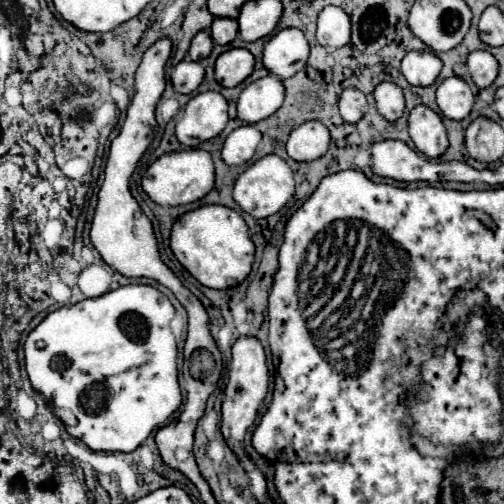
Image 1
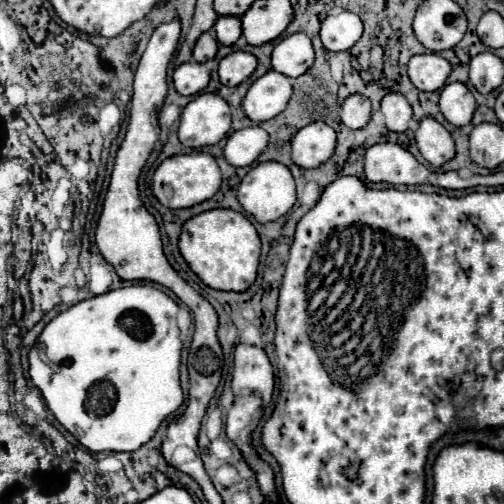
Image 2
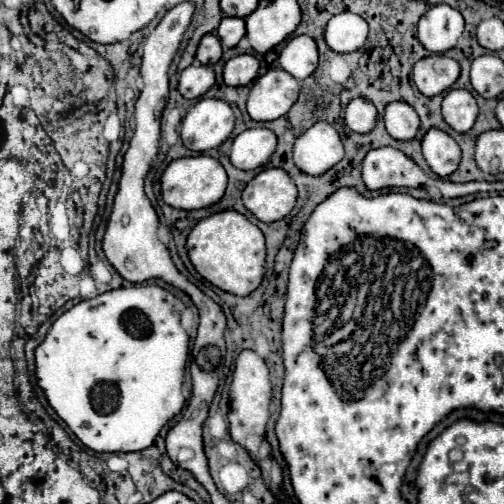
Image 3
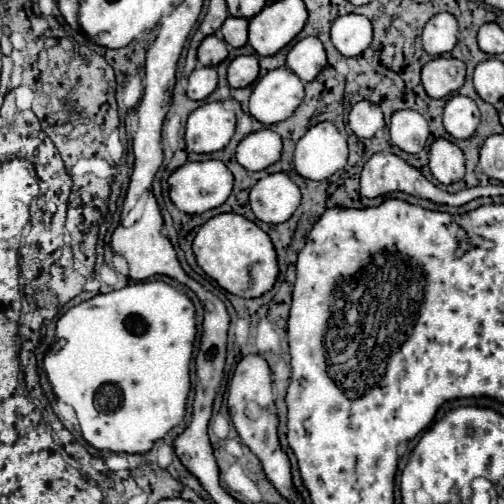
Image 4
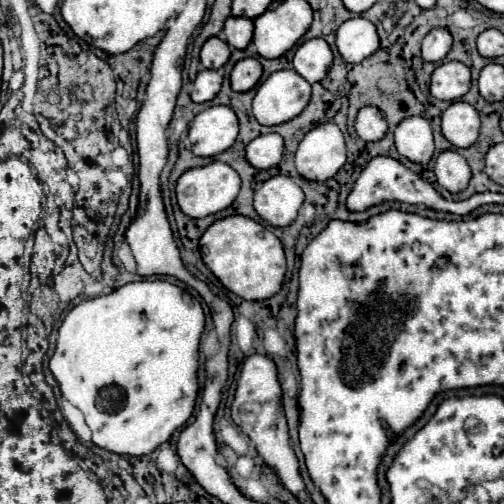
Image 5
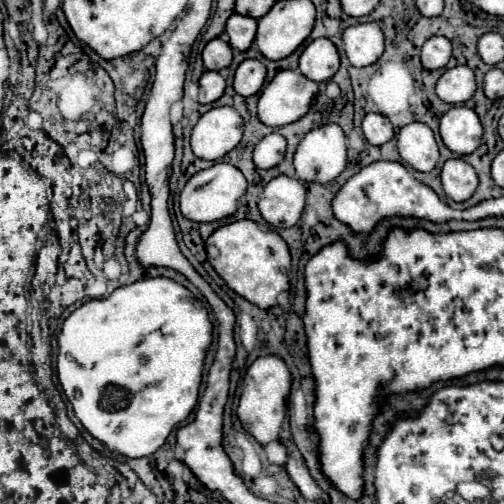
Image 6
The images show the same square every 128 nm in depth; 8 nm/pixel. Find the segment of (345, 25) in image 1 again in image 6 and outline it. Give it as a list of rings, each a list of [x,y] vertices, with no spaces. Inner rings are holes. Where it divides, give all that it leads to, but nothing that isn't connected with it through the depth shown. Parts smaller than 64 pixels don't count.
[[[374,22],[348,26],[342,34],[342,42],[352,66],[370,66],[384,52],[384,36]]]

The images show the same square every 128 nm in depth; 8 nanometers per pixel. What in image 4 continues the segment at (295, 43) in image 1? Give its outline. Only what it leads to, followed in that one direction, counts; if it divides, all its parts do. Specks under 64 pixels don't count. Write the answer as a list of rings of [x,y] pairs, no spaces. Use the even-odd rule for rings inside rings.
[[[308,36],[298,40],[288,56],[286,66],[304,82],[310,82],[318,76],[318,72],[326,66],[326,52],[322,42],[316,36]]]

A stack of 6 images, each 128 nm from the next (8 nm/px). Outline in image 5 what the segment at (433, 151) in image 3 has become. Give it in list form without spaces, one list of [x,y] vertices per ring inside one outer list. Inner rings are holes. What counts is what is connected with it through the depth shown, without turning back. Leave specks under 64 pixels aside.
[[[444,150],[436,156],[434,174],[438,184],[452,194],[464,190],[468,186],[468,180],[472,178],[466,158],[456,150]]]

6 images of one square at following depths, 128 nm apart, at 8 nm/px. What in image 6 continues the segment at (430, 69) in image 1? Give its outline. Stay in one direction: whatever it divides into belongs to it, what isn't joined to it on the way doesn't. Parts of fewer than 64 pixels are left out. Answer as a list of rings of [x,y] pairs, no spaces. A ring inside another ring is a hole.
[[[468,66],[448,68],[436,84],[438,98],[448,104],[464,104],[466,100],[472,98],[474,90],[476,90],[476,80],[474,72]]]

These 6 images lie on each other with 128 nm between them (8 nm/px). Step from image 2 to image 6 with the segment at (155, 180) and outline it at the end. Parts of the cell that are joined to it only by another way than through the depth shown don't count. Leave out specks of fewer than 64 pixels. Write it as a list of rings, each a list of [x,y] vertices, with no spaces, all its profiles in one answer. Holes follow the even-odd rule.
[[[220,162],[206,170],[196,172],[180,192],[180,210],[188,220],[194,222],[214,222],[236,212],[236,200],[246,192],[246,178],[232,164]]]

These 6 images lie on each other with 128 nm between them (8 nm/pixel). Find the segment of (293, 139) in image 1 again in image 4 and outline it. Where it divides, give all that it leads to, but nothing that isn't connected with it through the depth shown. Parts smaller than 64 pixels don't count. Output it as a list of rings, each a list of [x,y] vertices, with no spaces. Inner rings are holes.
[[[332,122],[312,126],[296,144],[294,166],[302,178],[326,180],[346,164],[348,144]]]

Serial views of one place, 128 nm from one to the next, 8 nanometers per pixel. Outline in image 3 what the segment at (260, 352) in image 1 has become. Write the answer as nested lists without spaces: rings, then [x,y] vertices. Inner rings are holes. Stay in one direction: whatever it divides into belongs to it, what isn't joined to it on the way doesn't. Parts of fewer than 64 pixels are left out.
[[[242,350],[240,356],[236,358],[236,370],[234,370],[234,378],[230,384],[230,412],[228,412],[228,420],[230,420],[230,438],[240,444],[250,458],[260,466],[262,476],[266,486],[270,488],[272,494],[276,494],[280,490],[282,484],[282,470],[276,464],[276,460],[270,456],[268,444],[264,442],[264,430],[266,430],[266,422],[268,422],[268,404],[272,398],[272,384],[270,384],[270,372],[266,368],[264,358],[260,358],[254,350]]]

